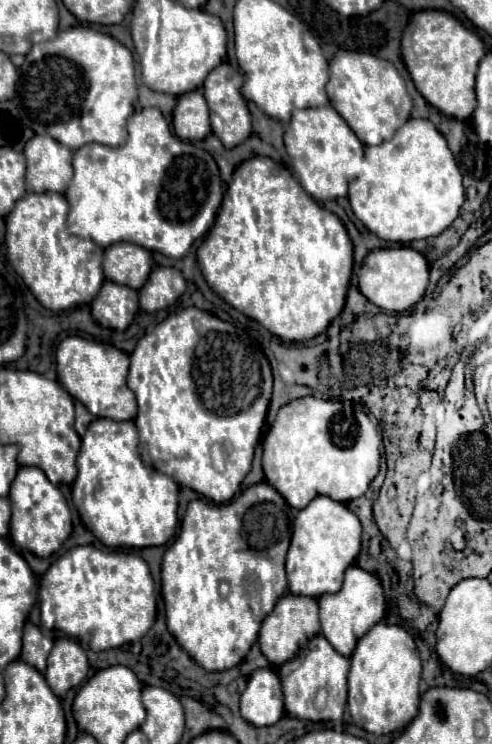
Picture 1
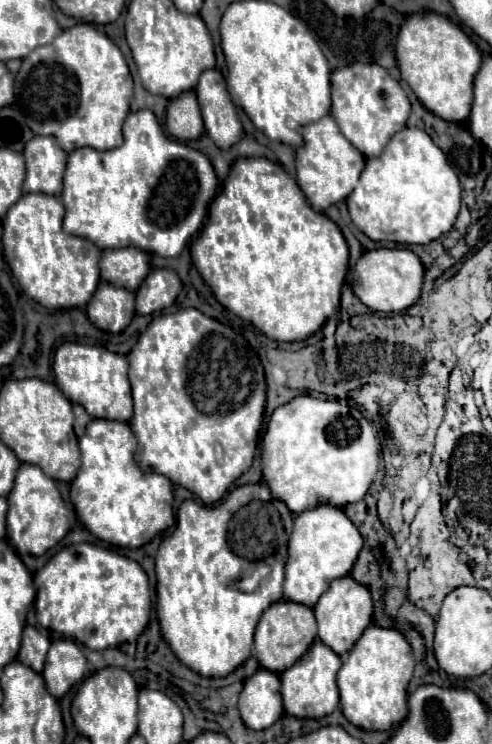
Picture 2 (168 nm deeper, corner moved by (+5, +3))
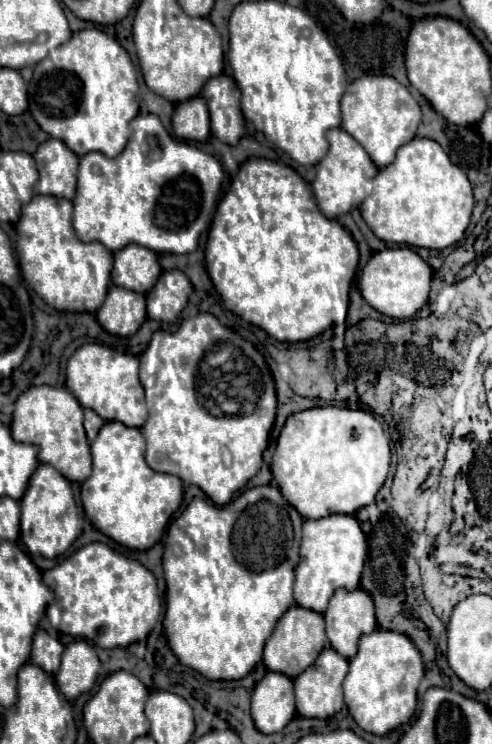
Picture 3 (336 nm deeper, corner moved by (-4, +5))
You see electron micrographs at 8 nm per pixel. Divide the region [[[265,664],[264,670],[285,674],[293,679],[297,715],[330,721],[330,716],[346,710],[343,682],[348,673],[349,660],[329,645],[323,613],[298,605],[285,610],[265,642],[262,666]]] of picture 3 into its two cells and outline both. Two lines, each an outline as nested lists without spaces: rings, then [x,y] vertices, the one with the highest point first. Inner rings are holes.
[[[292,605],[278,618],[272,634],[265,642],[262,666],[266,664],[264,670],[294,679],[316,661],[321,650],[329,646],[323,613]]]
[[[331,646],[320,651],[320,655],[307,670],[293,679],[295,708],[297,715],[304,718],[332,720],[340,710],[346,710],[343,695],[343,682],[349,669],[349,660],[333,650]]]

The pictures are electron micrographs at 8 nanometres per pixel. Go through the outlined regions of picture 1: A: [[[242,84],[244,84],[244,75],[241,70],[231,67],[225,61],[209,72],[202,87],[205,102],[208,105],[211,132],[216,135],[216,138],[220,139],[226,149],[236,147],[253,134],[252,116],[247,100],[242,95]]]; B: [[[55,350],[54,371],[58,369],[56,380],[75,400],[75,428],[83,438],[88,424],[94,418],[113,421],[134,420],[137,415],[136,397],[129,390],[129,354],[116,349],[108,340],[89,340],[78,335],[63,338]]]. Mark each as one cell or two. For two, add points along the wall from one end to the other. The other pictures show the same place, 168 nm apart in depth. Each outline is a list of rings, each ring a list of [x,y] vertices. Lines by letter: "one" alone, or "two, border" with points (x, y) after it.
A: one
B: two, border (75, 400), (78, 400), (95, 417)

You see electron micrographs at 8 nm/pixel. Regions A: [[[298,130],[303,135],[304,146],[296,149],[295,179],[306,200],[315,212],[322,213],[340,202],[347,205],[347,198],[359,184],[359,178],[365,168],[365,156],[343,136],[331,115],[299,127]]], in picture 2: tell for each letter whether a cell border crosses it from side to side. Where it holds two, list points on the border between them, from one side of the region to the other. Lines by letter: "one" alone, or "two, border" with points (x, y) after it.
A: one

